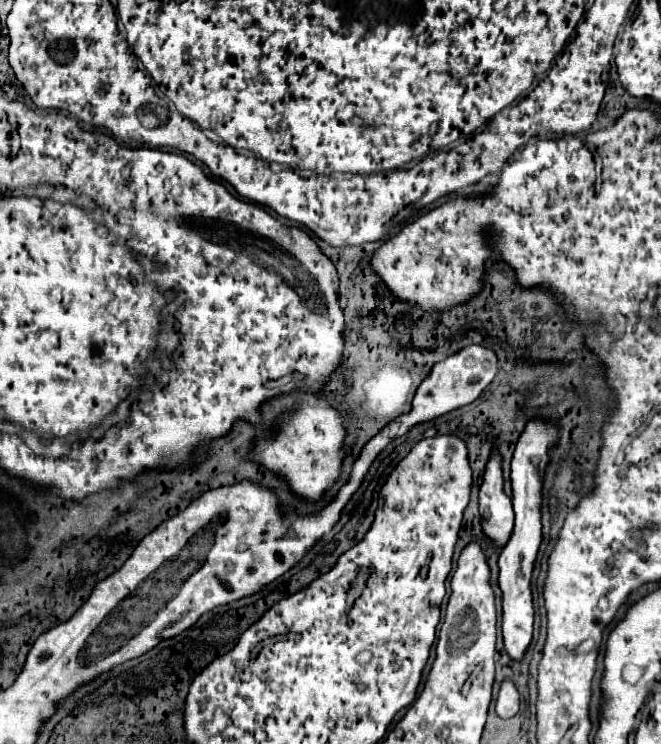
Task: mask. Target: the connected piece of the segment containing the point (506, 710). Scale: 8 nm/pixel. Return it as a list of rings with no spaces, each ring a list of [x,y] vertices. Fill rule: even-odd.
[[[504,678],[502,684],[500,684],[498,698],[496,698],[496,714],[506,720],[506,718],[516,716],[518,714],[518,708],[520,708],[518,690],[516,690],[512,678]]]

